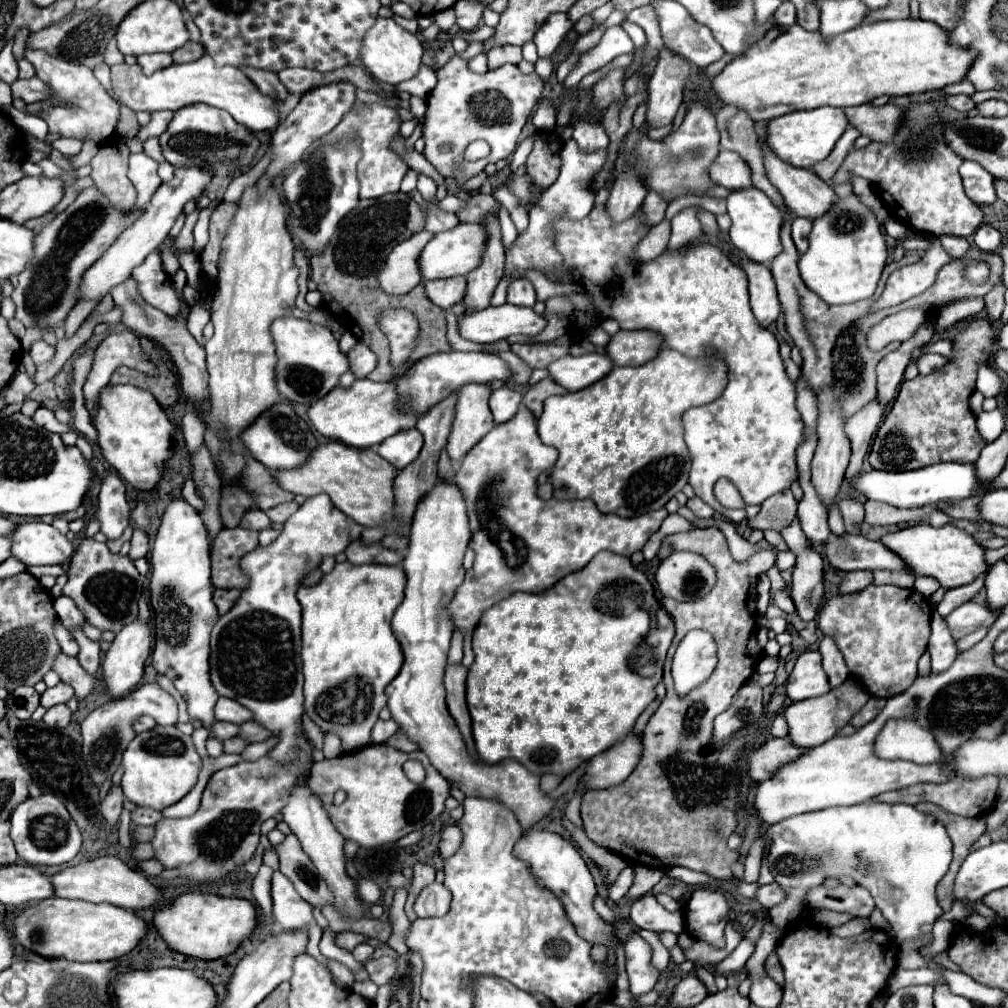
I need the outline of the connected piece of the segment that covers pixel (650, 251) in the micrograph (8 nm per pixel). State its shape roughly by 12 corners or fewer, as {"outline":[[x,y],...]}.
{"outline":[[663,220],[635,248],[639,260],[667,250],[671,222]]}

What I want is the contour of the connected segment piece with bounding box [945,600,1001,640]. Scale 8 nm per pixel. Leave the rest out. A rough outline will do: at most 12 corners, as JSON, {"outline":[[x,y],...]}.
{"outline":[[967,602],[947,618],[955,640],[991,628],[1001,610]]}

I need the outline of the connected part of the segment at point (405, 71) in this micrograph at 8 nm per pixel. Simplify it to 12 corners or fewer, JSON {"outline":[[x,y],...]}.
{"outline":[[393,18],[363,38],[363,66],[391,86],[415,78],[423,46]]}

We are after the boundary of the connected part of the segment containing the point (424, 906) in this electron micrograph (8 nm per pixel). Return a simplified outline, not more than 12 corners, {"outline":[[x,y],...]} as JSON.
{"outline":[[429,884],[415,902],[419,918],[449,912],[451,892]]}

